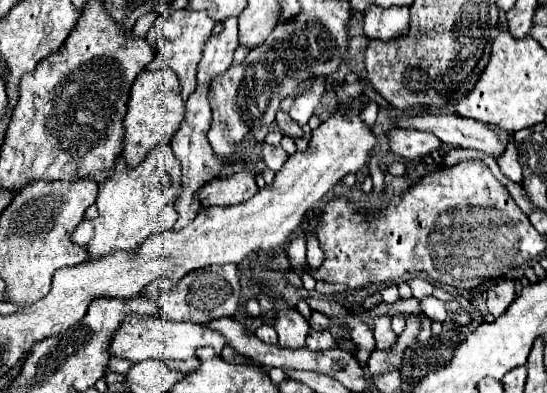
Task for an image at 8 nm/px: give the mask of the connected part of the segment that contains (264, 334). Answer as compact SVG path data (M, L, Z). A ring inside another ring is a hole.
M262 324L260 328L256 328L256 332L254 332L260 340L264 340L264 342L270 342L270 344L276 344L276 340L278 340L278 336L276 336L276 330L274 330L274 326L270 326L270 324Z

